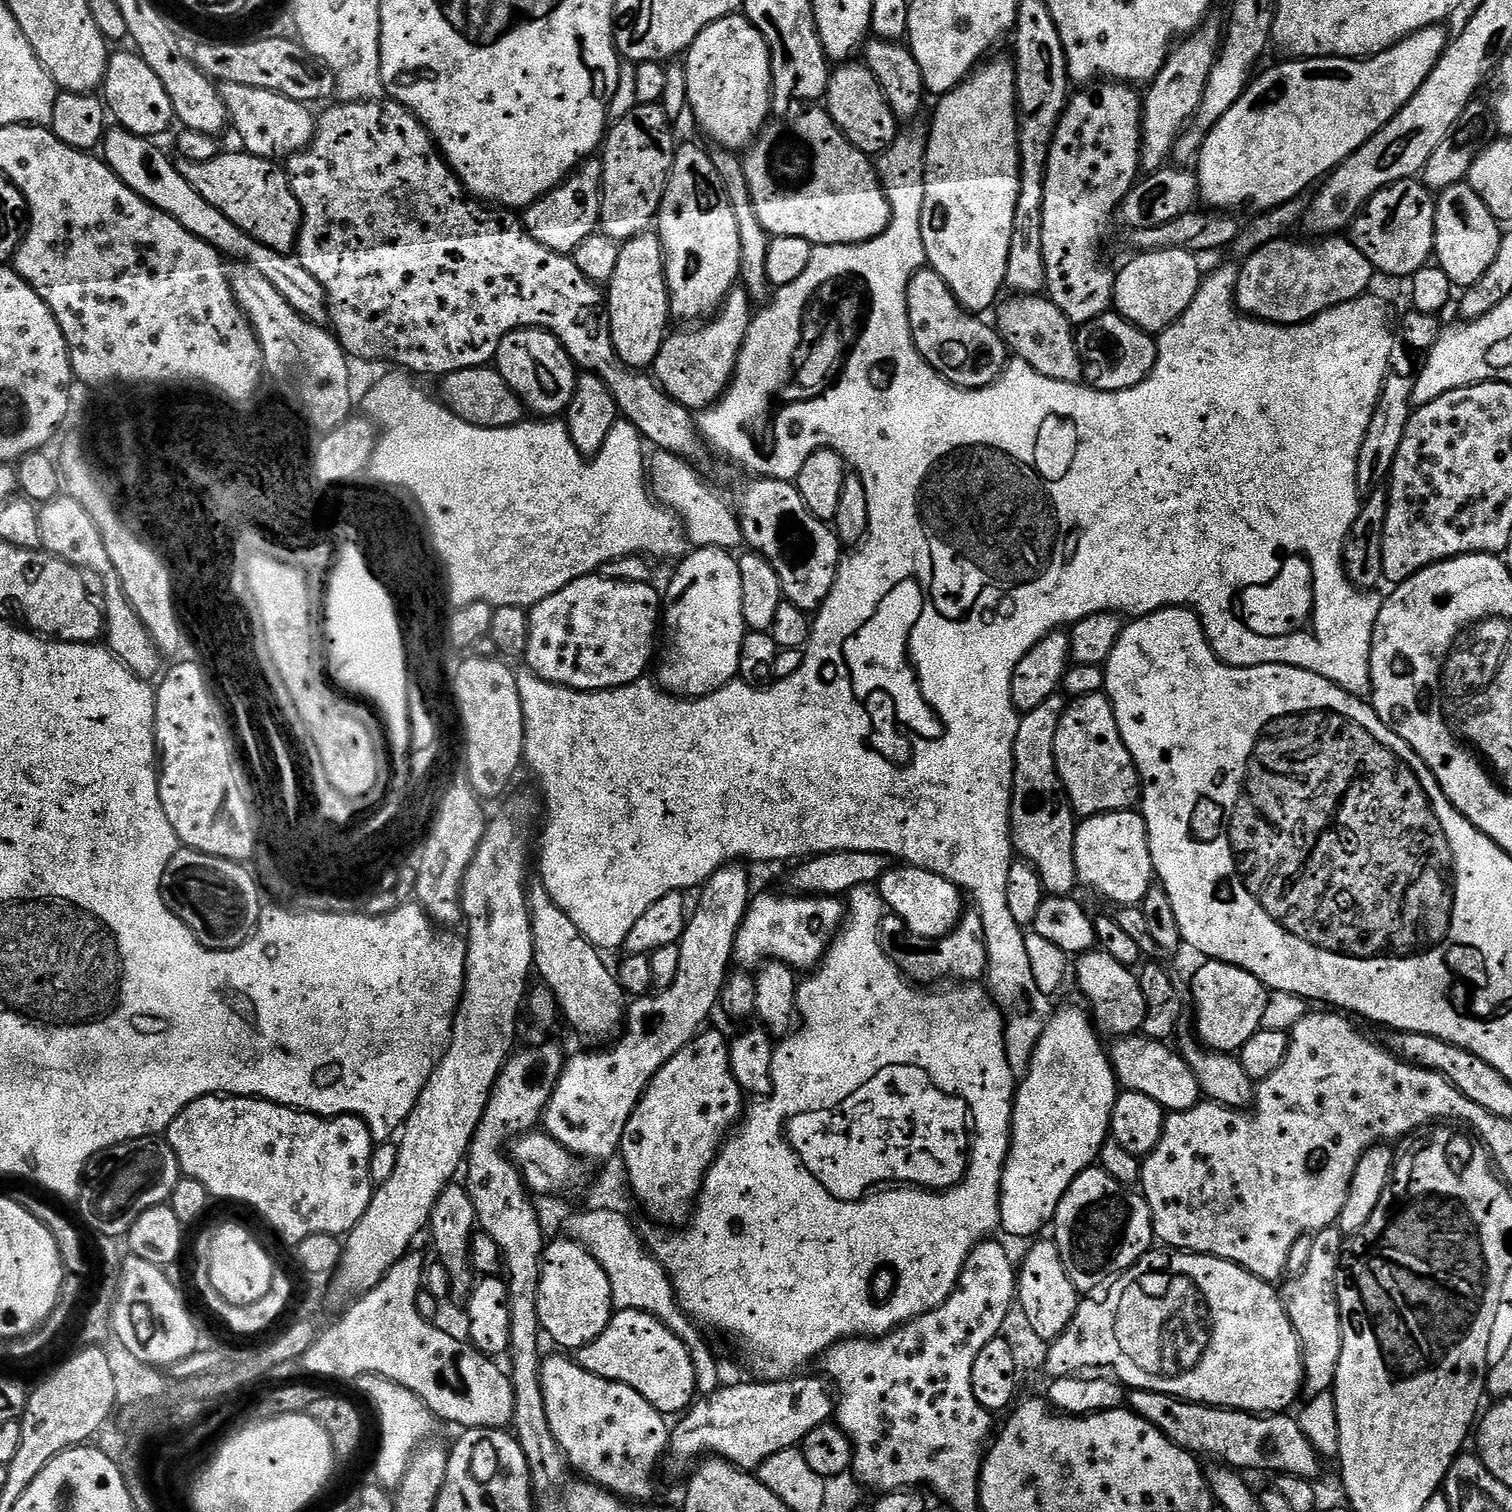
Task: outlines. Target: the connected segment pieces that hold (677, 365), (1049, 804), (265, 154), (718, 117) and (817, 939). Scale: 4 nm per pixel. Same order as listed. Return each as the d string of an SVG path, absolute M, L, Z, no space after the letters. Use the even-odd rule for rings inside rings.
M737 286L728 293L719 312L707 322L689 327L692 328L689 332L673 331L665 336L658 350L658 358L654 358L650 372L667 396L693 410L703 410L720 403L732 385L738 354L752 325L753 304L748 289Z
M1057 694L1046 698L1046 702L1034 706L1034 710L1021 715L1018 734L1014 738L1014 782L1010 821L1012 846L1019 859L1026 860L1030 866L1034 866L1045 893L1050 896L1072 896L1075 888L1078 888L1074 858L1078 817L1068 802L1068 795L1064 793L1054 758L1054 738L1058 734L1058 726L1064 717L1065 707L1066 700L1063 695Z
M254 86L242 89L244 96L227 97L228 115L231 123L236 124L236 132L245 149L254 156L261 156L267 160L287 158L303 152L316 135L317 117L307 103L286 98L274 90L262 90ZM281 156L281 157L280 157Z
M743 14L727 16L710 26L706 26L706 30L702 30L702 34L698 34L698 38L694 38L694 42L688 47L686 53L687 60L688 65L684 68L684 84L688 87L688 104L692 107L692 116L700 123L701 130L712 139L711 143L713 145L733 150L747 149L752 141L764 131L766 125L769 123L770 113L772 112L772 59L768 53L768 44L762 38L762 34L748 21L747 16Z
M772 892L753 895L734 942L734 960L741 969L756 970L776 961L793 970L812 970L828 953L828 945L844 922L845 901L834 896L787 895L775 896Z

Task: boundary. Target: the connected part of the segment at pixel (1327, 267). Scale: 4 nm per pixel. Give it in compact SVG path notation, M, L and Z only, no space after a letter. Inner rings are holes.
M1340 234L1313 239L1313 244L1292 239L1270 242L1243 261L1244 269L1241 267L1236 277L1236 307L1245 316L1251 316L1254 320L1267 320L1270 324L1305 324L1318 314L1363 296L1371 289L1368 287L1374 277L1372 263L1366 254L1362 254L1362 250L1353 246L1351 239Z

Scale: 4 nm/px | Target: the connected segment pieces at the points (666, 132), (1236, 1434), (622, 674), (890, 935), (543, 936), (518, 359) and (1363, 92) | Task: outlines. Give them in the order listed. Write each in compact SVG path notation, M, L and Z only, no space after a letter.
M663 103L637 104L630 114L607 129L602 144L604 197L598 228L611 240L623 242L641 236L653 227L656 213L660 210L678 147L664 107Z
M1150 1390L1133 1391L1126 1404L1180 1448L1187 1448L1201 1457L1217 1456L1224 1463L1221 1465L1229 1469L1276 1472L1280 1476L1296 1476L1309 1482L1316 1482L1320 1476L1322 1457L1310 1438L1302 1434L1299 1419L1292 1417L1291 1420L1291 1415L1253 1414L1240 1412L1237 1408L1214 1408L1211 1404L1193 1404Z
M593 574L591 576L583 576L574 582L570 582L570 586L566 586L562 590L558 590L558 594L552 594L550 598L546 598L542 602L538 602L528 612L528 621L530 622L530 642L526 646L522 660L526 662L527 671L536 675L537 681L545 680L552 685L557 684L566 690L577 692L606 692L610 688L621 688L627 684L633 684L634 681L641 679L645 675L644 672L648 668L648 663L652 660L652 647L656 644L656 628L662 624L662 596L652 589L651 583L631 584L625 580L610 580L603 574Z
M968 910L961 915L956 929L941 940L923 940L914 936L896 916L888 914L880 922L880 945L882 950L903 976L917 986L940 986L945 982L980 982L988 970L988 955L984 927L980 913Z
M543 883L529 887L526 903L532 927L532 962L535 971L540 972L543 987L552 991L563 1019L576 1032L584 1036L600 1038L608 1036L619 1027L626 1016L626 993L620 985L617 973L604 965L601 953L590 941L558 910L558 906L544 889Z
M520 328L517 332L511 332L502 342L496 351L494 367L502 374L502 378L510 386L510 390L524 403L525 409L532 412L536 418L556 418L556 416L567 409L572 400L572 395L576 393L576 377L578 369L573 364L570 354L560 344L560 339L545 328Z
M1431 24L1428 28L1410 34L1405 40L1399 40L1393 48L1388 48L1385 52L1379 52L1376 56L1367 58L1349 58L1347 56L1296 58L1288 62L1292 64L1280 64L1277 68L1270 69L1269 72L1262 73L1263 71L1261 71L1245 88L1242 98L1238 98L1238 102L1234 102L1234 106L1230 106L1230 110L1226 110L1226 114L1222 114L1219 122L1204 137L1204 145L1201 146L1198 157L1200 168L1195 169L1199 199L1203 203L1205 200L1208 203L1205 205L1209 209L1225 214L1240 214L1243 208L1256 208L1252 210L1257 213L1267 212L1268 209L1276 208L1279 204L1285 204L1303 197L1305 195L1304 191L1312 183L1315 185L1317 182L1323 181L1339 164L1343 164L1349 156L1353 156L1370 137L1382 131L1400 113L1402 106L1406 106L1406 102L1410 102L1410 98L1414 98L1414 94L1418 94L1422 82L1426 82L1426 78L1430 78L1434 66L1438 66L1438 62L1444 51L1448 49L1449 43L1450 32L1447 32L1444 26L1440 24Z

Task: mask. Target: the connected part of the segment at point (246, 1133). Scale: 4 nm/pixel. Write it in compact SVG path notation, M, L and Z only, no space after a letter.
M203 1096L190 1102L170 1122L166 1133L168 1145L180 1163L180 1171L189 1180L202 1182L206 1186L209 1197L220 1200L237 1200L240 1204L249 1204L256 1212L264 1215L264 1220L284 1240L289 1240L292 1246L302 1242L302 1238L310 1238L310 1234L330 1234L343 1237L352 1231L353 1226L360 1221L362 1214L366 1214L366 1206L370 1206L374 1185L370 1178L370 1158L374 1141L370 1130L356 1116L333 1116L325 1118L315 1116L313 1112L302 1112L299 1108L288 1108L284 1104L275 1104L269 1100L258 1100L255 1096Z

